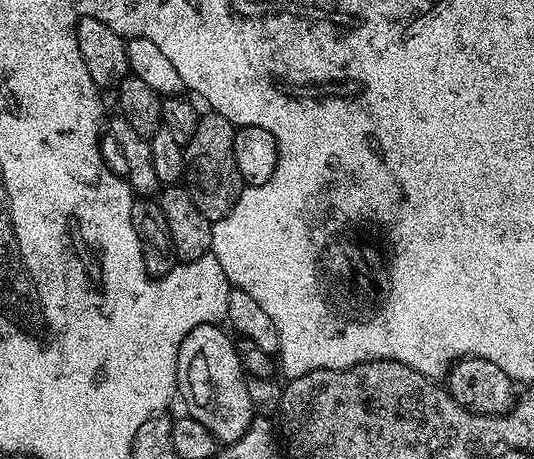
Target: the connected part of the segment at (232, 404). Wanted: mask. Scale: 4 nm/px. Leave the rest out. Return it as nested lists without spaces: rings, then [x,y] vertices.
[[[200,324],[182,339],[178,347],[178,361],[176,362],[176,387],[179,399],[184,400],[187,416],[198,419],[210,435],[214,435],[217,442],[231,443],[242,438],[242,435],[250,427],[254,410],[250,403],[250,391],[248,390],[249,378],[244,371],[244,364],[240,361],[240,353],[236,350],[236,341],[228,338],[220,330],[219,324]]]

